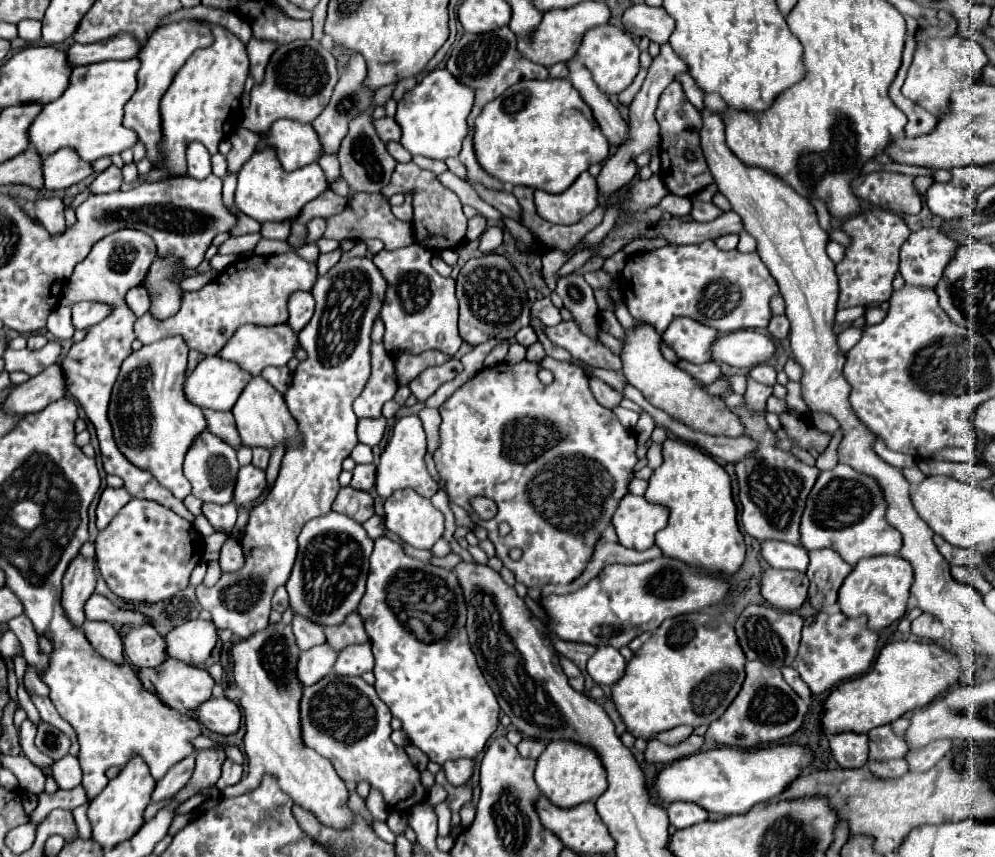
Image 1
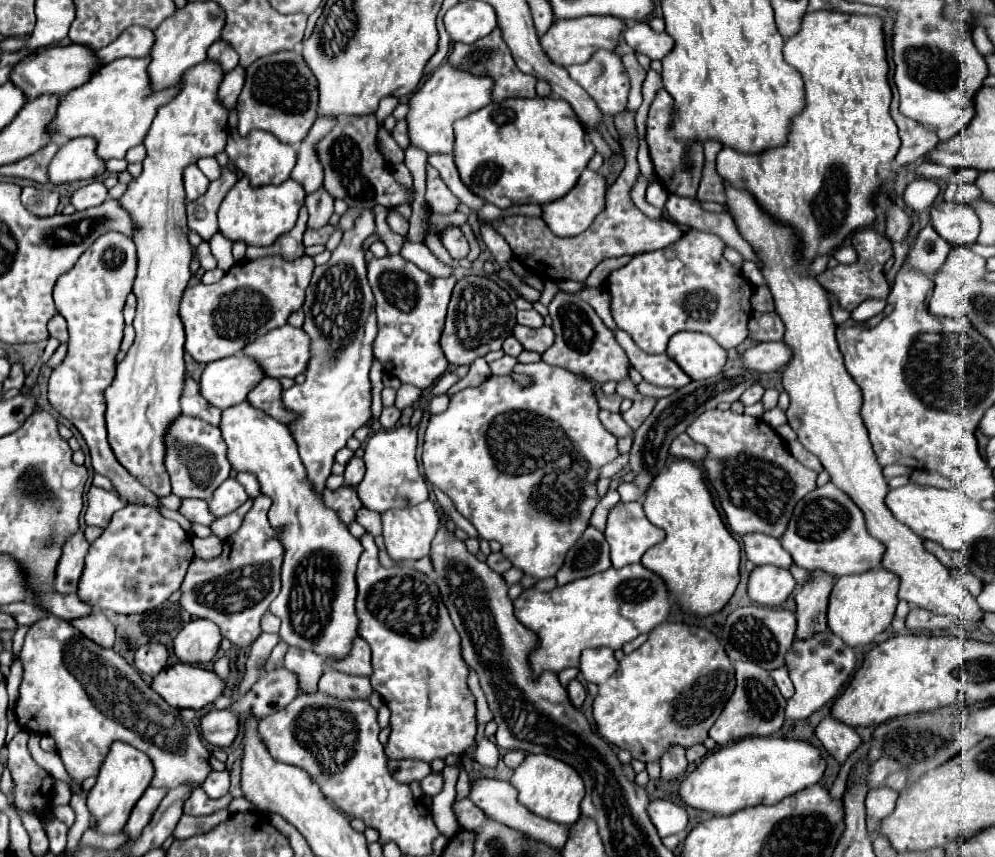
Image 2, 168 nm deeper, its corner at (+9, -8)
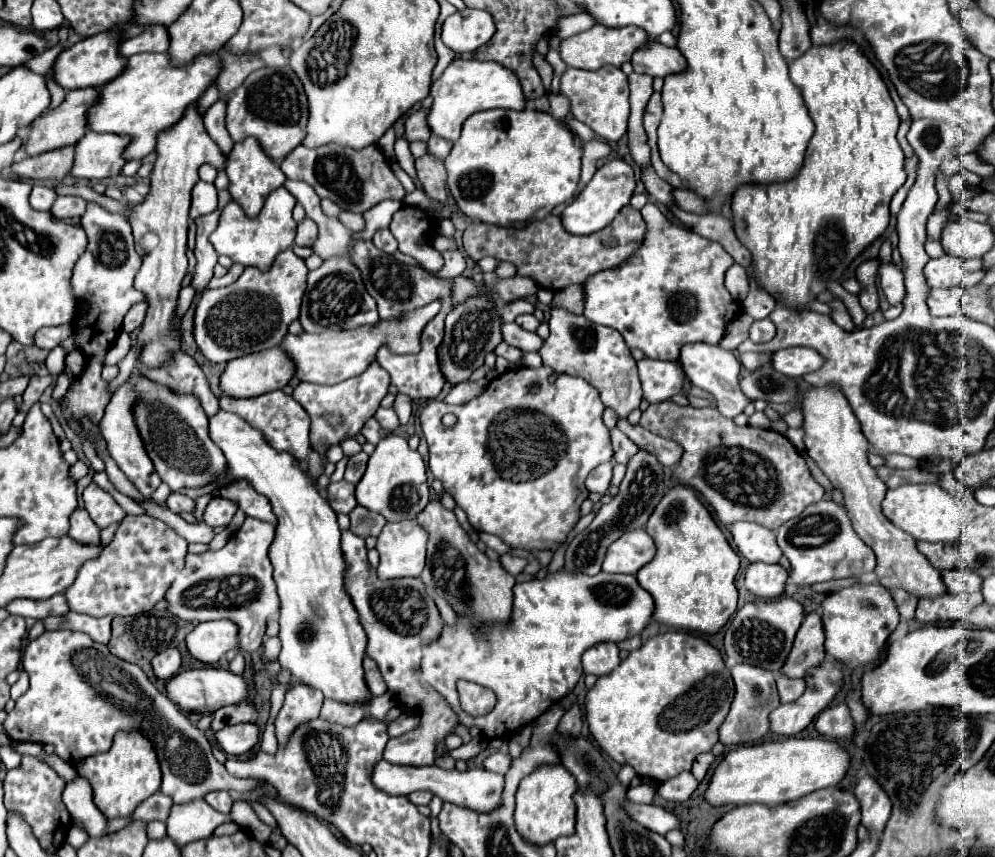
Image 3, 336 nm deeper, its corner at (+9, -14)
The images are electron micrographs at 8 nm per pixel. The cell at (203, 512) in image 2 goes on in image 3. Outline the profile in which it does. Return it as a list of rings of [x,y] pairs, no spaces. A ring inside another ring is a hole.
[[[173,492],[173,494],[167,498],[167,508],[173,510],[175,514],[181,514],[181,512],[193,514],[193,512],[195,512],[195,500],[191,500],[189,496],[185,496],[185,494],[181,494],[181,492]]]

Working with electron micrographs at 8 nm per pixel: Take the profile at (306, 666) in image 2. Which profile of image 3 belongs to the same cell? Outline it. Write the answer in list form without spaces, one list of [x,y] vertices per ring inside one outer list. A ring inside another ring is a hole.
[[[295,682],[293,688],[285,694],[283,708],[279,710],[279,716],[275,720],[277,740],[285,744],[289,734],[299,724],[317,718],[321,704],[323,704],[323,694],[319,690],[313,690],[309,686],[301,686],[301,682]]]

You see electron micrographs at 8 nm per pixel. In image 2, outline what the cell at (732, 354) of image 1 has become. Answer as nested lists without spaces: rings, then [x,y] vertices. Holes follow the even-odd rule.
[[[781,340],[781,342],[765,342],[765,344],[755,344],[749,348],[743,356],[743,364],[749,370],[757,372],[775,372],[781,370],[783,366],[789,364],[793,358],[791,348]]]

